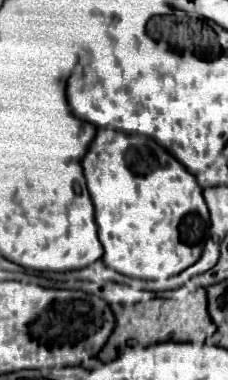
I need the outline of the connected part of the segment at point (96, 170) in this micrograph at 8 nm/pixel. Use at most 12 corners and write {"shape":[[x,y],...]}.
{"shape":[[148,136],[82,158],[106,266],[180,274],[210,226],[196,178]]}

